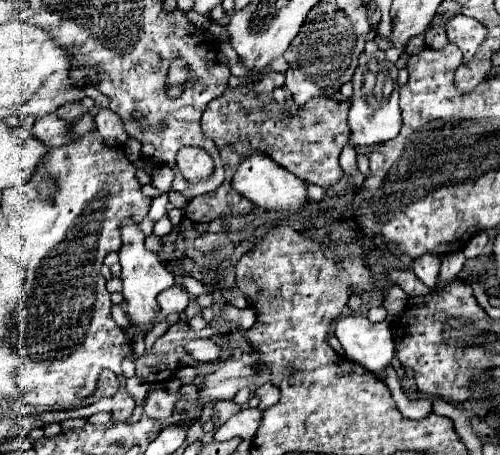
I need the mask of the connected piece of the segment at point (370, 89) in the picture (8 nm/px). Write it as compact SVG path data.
M368 42L366 50L360 54L360 66L356 68L354 78L352 78L354 94L352 94L350 116L348 116L350 146L362 148L362 146L372 146L372 144L382 144L382 142L398 136L400 126L402 126L402 118L400 118L400 108L398 108L398 82L396 82L396 78L398 78L396 64L392 64L392 62L382 64L380 48L376 46L376 42Z

